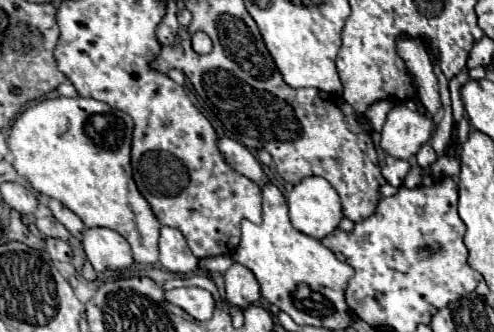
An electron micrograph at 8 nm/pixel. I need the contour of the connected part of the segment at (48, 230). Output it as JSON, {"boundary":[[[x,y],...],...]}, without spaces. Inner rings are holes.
{"boundary":[[[47,216],[47,218],[37,218],[35,220],[35,226],[39,228],[39,232],[47,238],[61,238],[61,240],[69,240],[71,232],[61,224],[57,222],[53,216]]]}

